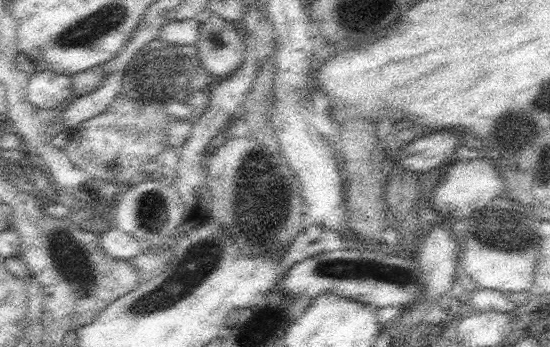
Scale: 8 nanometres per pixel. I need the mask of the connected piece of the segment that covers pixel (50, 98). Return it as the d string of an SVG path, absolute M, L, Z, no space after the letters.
M51 71L28 76L27 100L36 108L61 109L70 100L72 77Z

